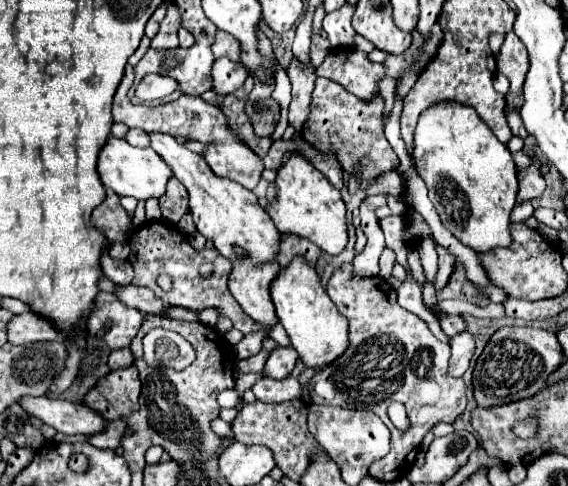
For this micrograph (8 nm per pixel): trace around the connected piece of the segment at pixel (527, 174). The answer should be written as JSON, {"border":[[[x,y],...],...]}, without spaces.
{"border":[[[533,153],[531,166],[518,171],[519,191],[516,198],[516,204],[523,200],[531,200],[541,196],[546,188],[543,176],[540,174],[541,161]]]}

